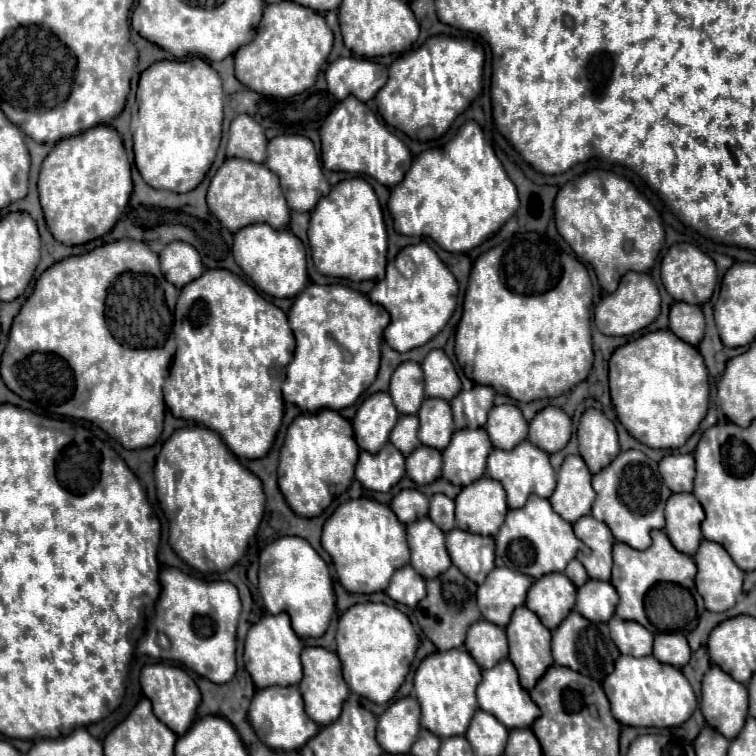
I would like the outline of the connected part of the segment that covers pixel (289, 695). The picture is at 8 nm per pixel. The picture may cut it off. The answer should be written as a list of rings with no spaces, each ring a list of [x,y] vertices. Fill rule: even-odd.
[[[268,686],[256,690],[248,718],[256,736],[272,750],[300,750],[318,732],[318,724],[304,712],[298,686]]]

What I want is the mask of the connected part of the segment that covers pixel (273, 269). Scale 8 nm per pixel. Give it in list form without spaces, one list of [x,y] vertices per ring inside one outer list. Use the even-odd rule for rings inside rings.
[[[250,224],[234,234],[232,254],[236,264],[254,282],[254,286],[274,298],[294,298],[308,284],[306,274],[306,248],[298,236],[288,228],[274,230],[268,224]]]

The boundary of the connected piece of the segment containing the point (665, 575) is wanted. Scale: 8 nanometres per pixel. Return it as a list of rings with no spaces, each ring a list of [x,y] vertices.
[[[652,530],[652,546],[646,550],[634,550],[628,544],[616,542],[614,544],[614,568],[612,568],[612,586],[620,594],[620,602],[616,606],[616,616],[622,620],[636,620],[638,624],[644,624],[648,630],[656,632],[656,628],[648,622],[644,612],[644,594],[646,590],[656,582],[674,582],[684,588],[694,588],[694,576],[696,576],[696,564],[692,556],[686,556],[672,548],[668,536],[662,530]]]

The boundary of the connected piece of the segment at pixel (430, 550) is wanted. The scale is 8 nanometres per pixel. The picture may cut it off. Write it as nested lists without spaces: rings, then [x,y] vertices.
[[[416,520],[406,526],[406,538],[412,552],[412,568],[424,578],[440,576],[450,568],[450,556],[444,544],[444,532],[432,524],[432,520]]]

